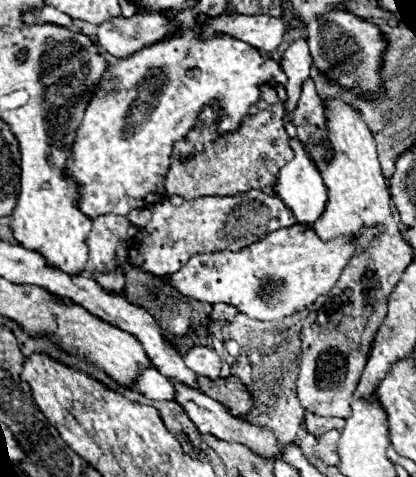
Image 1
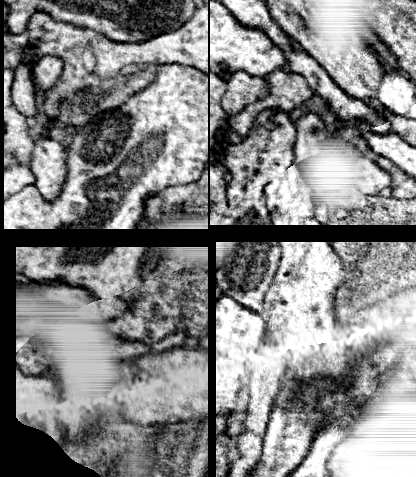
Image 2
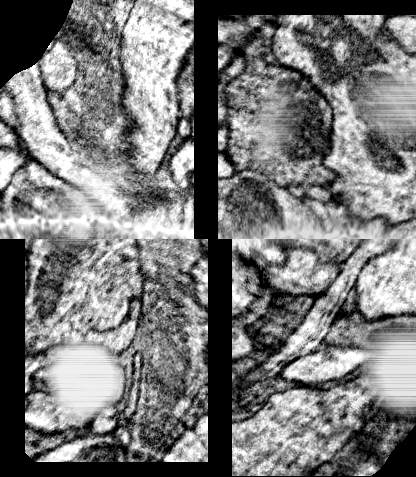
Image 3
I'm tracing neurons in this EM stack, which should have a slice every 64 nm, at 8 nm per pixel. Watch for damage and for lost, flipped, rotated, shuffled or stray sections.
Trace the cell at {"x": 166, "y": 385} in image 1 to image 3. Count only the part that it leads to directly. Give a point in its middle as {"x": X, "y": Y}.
{"x": 332, "y": 363}

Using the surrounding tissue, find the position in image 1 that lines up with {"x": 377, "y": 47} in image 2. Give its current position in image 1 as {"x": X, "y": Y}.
{"x": 92, "y": 379}

